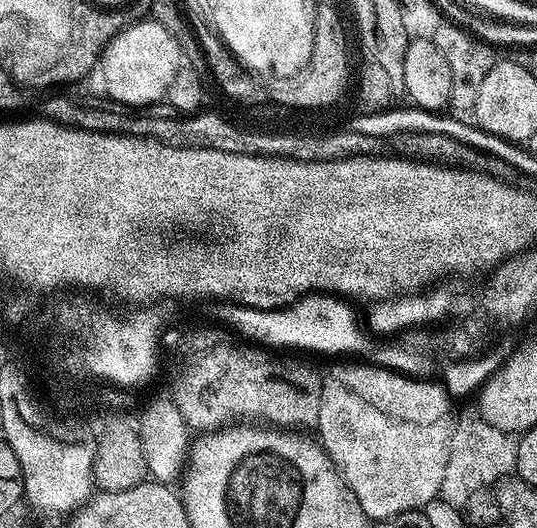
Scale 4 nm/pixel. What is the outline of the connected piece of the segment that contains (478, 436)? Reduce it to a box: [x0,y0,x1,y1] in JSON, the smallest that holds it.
[440,410,518,509]

